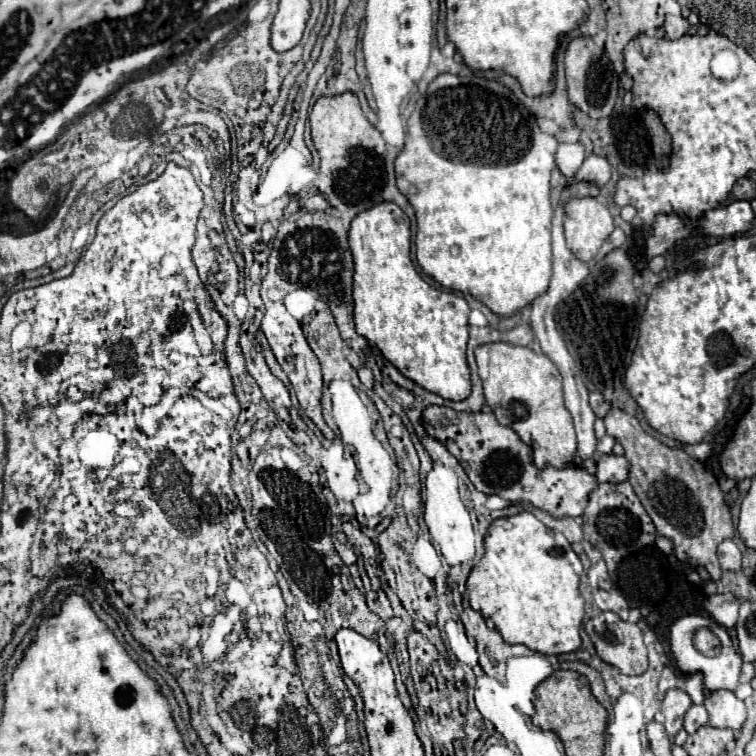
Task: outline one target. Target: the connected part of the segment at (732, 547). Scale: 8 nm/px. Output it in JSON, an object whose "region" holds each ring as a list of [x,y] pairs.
{"region":[[[724,540],[718,546],[718,558],[720,558],[722,570],[740,570],[742,566],[742,554],[732,540]]]}

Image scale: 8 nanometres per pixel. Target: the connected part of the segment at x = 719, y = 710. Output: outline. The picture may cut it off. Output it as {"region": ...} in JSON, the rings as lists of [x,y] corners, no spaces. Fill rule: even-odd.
{"region":[[[718,690],[704,698],[704,706],[708,710],[708,724],[716,728],[732,728],[738,730],[746,720],[746,706],[742,700],[734,696],[730,690]]]}

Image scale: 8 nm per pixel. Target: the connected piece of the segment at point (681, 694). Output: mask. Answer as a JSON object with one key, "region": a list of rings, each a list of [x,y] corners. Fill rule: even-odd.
{"region":[[[674,688],[666,692],[666,698],[662,702],[662,716],[664,716],[666,734],[670,738],[682,730],[682,718],[690,706],[692,706],[692,700],[684,690]]]}

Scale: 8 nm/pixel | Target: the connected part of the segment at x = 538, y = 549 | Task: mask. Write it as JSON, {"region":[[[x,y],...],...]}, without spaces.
{"region":[[[532,512],[498,518],[484,538],[484,556],[466,580],[468,602],[492,618],[508,644],[524,644],[540,654],[564,654],[580,648],[584,600],[578,592],[582,562],[570,542],[546,528]]]}

